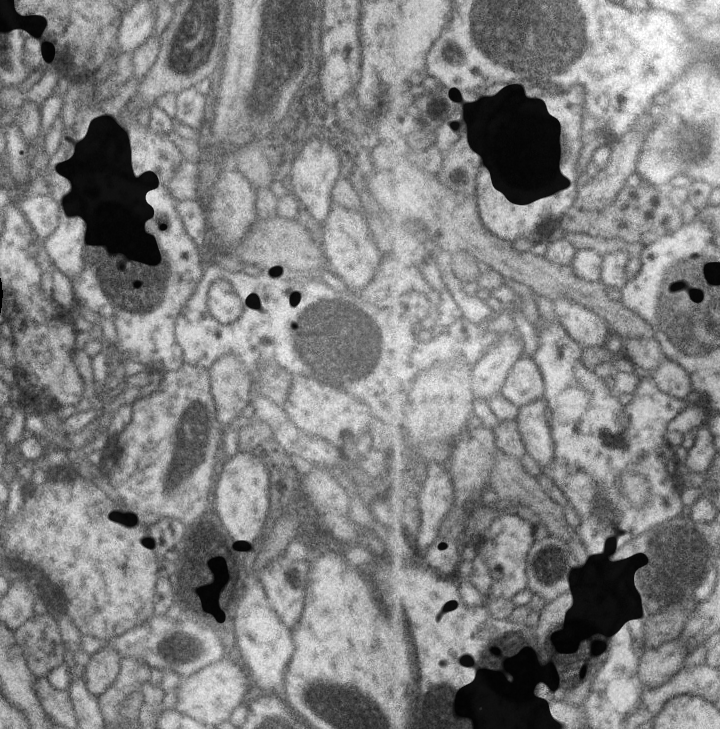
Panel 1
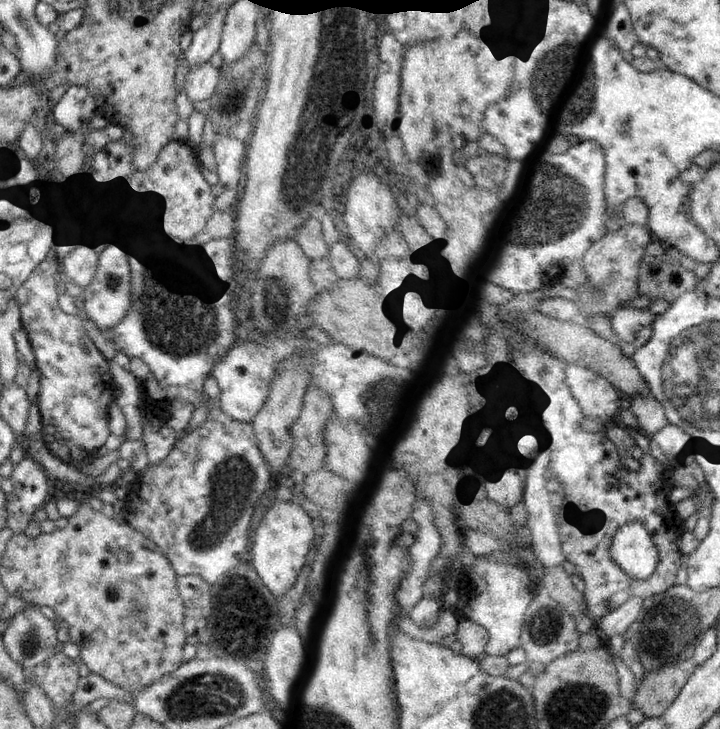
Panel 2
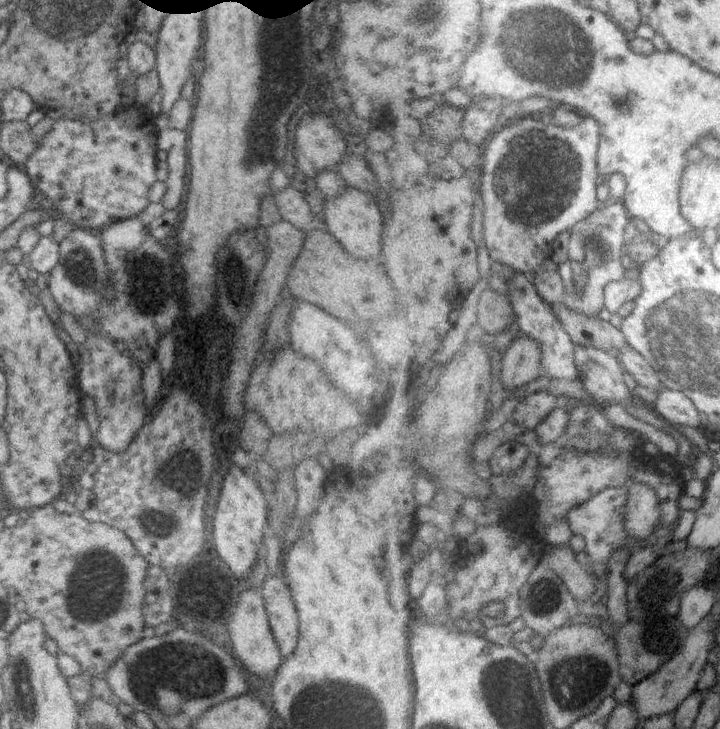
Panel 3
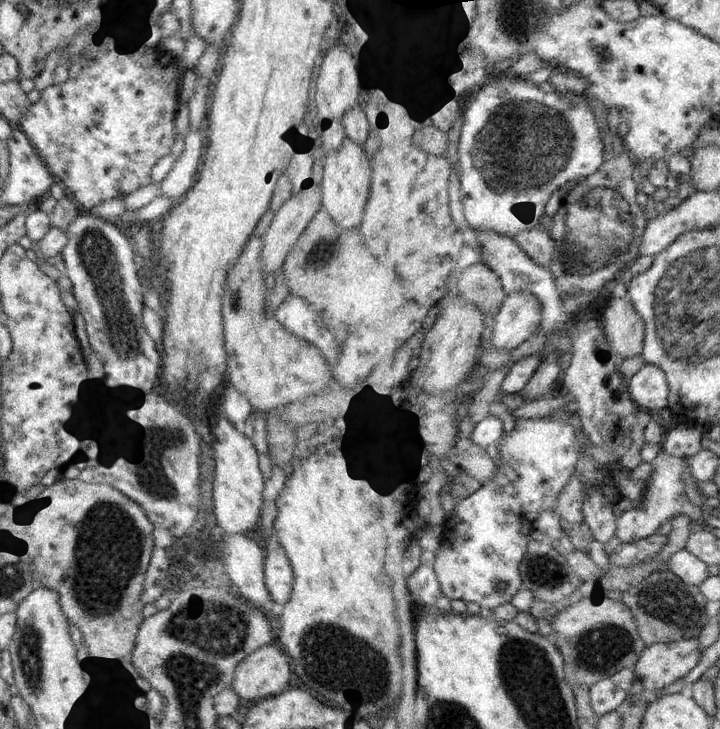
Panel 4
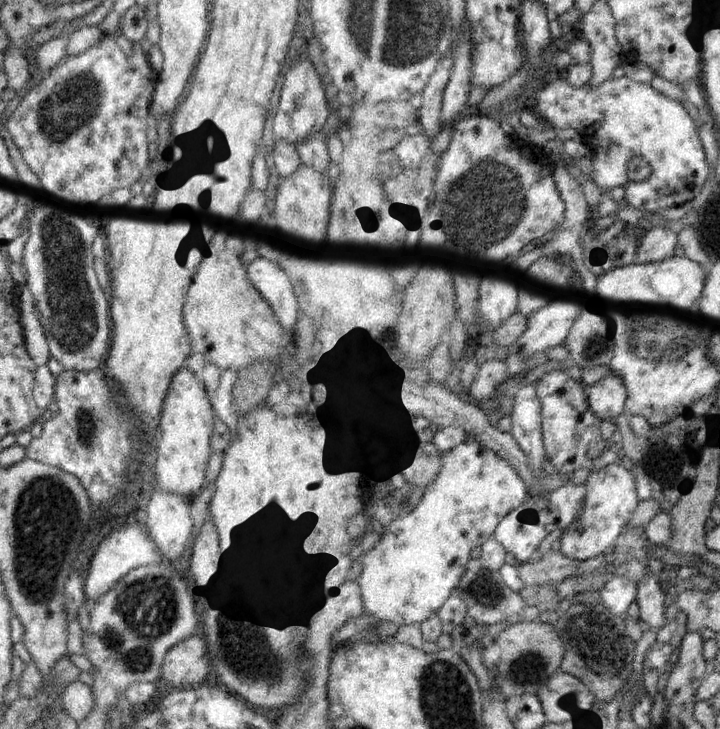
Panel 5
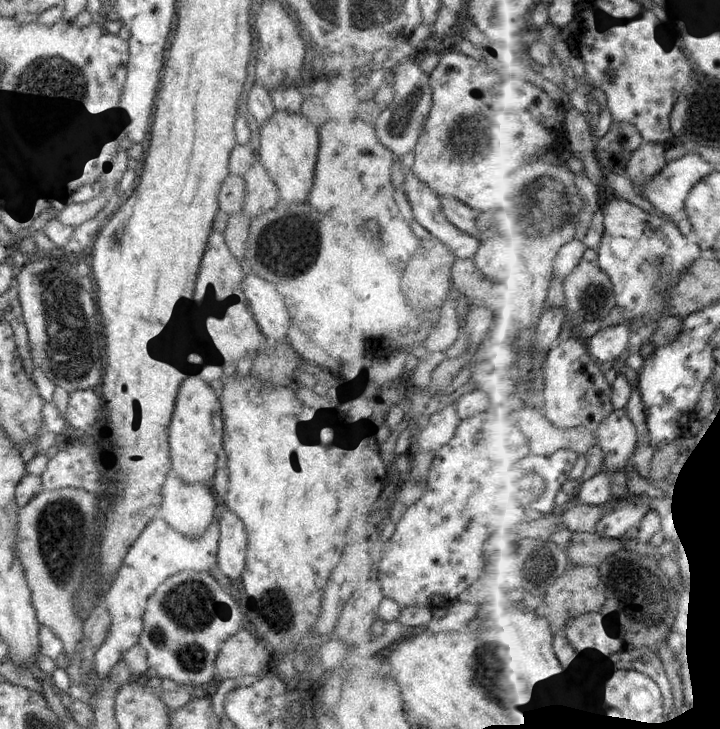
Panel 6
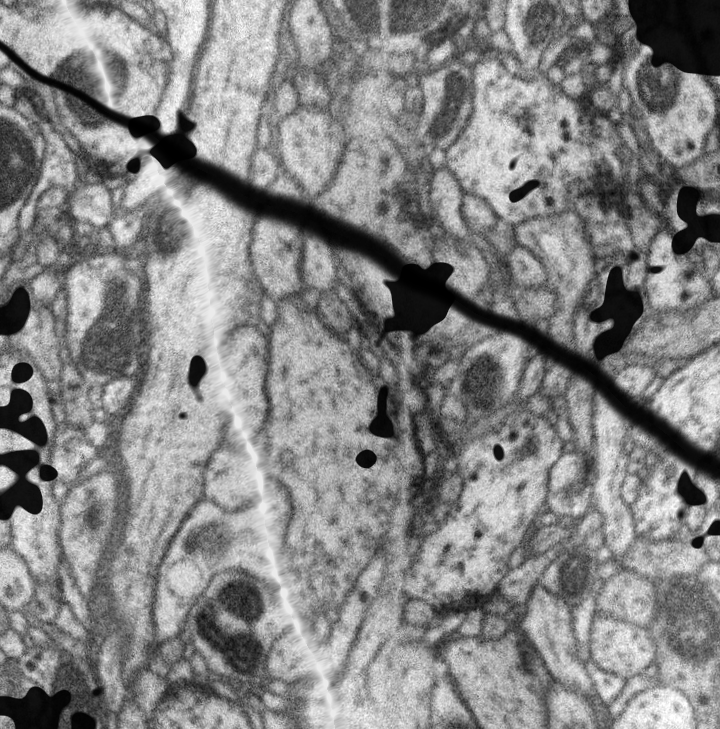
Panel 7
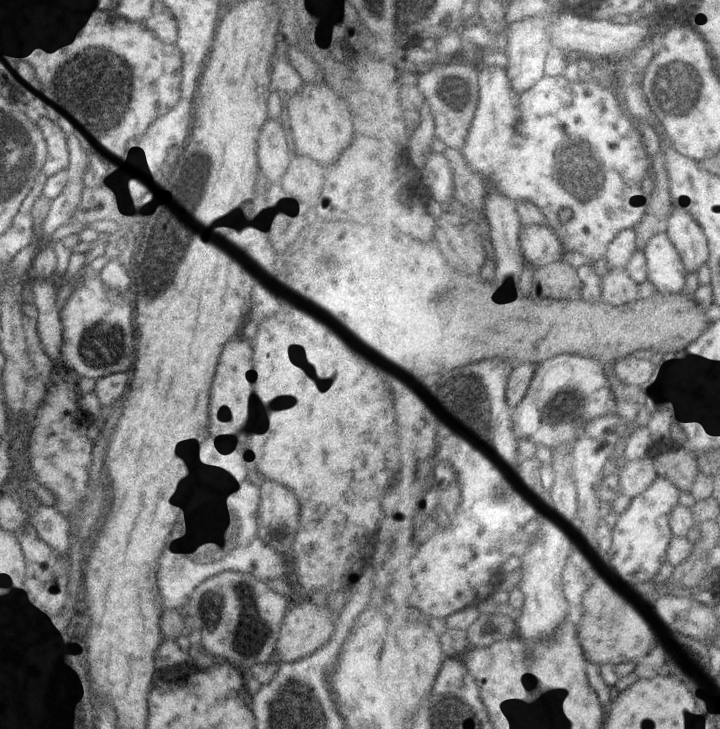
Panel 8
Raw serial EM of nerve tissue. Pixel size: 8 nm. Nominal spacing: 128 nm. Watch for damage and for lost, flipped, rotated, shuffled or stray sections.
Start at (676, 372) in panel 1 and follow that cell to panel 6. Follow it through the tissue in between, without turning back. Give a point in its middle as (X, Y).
(610, 345)

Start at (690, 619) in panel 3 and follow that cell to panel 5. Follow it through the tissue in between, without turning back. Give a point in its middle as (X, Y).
(620, 594)

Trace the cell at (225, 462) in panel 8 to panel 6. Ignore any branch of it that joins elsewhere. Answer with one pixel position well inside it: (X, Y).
(189, 508)

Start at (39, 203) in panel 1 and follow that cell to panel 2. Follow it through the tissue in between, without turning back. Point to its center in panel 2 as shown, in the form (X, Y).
(80, 267)

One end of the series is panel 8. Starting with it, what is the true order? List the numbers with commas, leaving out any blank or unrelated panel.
8, 7, 6, 5, 4, 3, 2, 1

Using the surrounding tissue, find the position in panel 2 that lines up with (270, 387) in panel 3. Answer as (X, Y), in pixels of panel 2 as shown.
(318, 421)

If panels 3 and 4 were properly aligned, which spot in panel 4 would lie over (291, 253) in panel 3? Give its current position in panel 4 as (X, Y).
(287, 243)

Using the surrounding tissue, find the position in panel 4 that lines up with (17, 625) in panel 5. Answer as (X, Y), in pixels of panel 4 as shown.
(78, 637)

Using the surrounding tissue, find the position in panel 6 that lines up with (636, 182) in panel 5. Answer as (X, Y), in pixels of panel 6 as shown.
(618, 93)

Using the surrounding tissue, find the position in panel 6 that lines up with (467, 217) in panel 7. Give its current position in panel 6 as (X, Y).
(436, 200)

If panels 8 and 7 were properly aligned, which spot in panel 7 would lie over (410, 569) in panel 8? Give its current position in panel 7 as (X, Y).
(406, 569)

